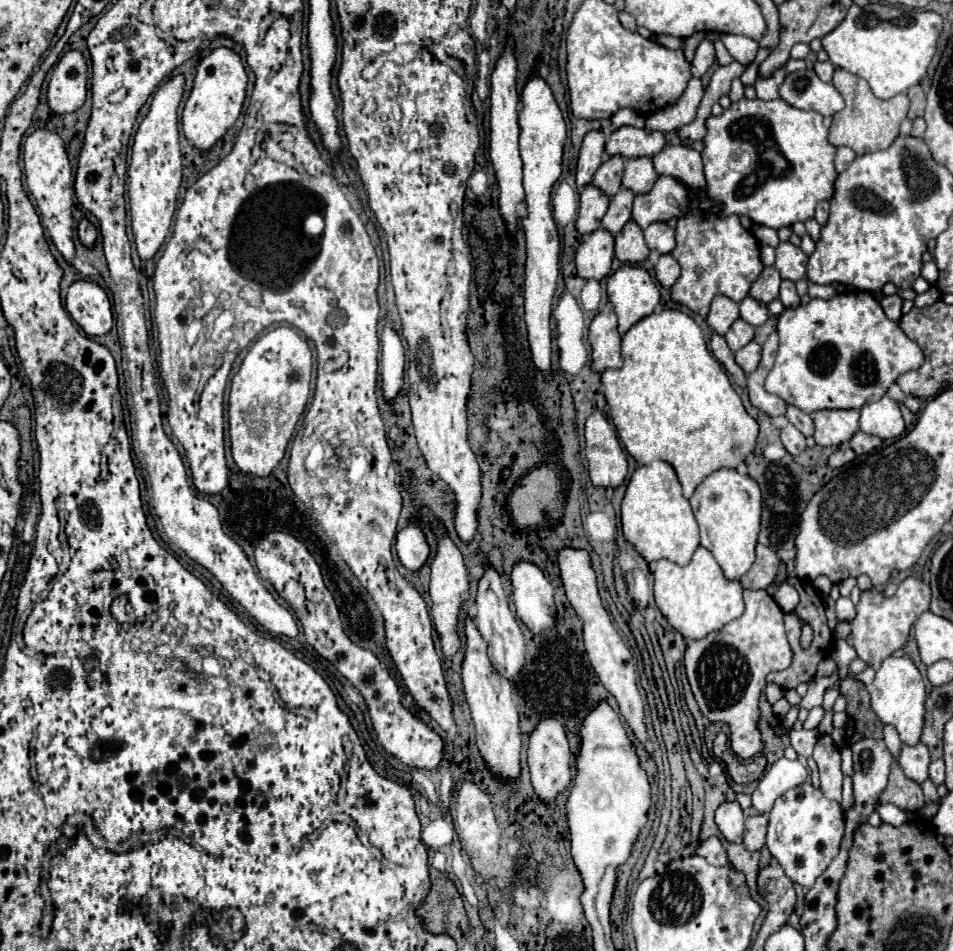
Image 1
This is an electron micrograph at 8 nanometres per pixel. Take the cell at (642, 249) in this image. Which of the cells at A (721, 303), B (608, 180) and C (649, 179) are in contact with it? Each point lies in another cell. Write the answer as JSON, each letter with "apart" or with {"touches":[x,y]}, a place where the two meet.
{"A":"apart","B":"apart","C":"apart"}

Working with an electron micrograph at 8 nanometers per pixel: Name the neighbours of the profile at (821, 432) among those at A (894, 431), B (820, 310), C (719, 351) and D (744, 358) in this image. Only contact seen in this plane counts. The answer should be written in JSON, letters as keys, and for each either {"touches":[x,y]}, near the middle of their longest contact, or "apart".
{"A":{"touches":[858,420]},"B":{"touches":[835,408]},"C":"apart","D":"apart"}

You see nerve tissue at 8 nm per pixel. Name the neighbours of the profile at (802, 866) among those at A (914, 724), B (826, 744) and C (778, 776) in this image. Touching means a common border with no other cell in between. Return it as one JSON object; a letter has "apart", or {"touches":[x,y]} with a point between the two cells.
{"A":"apart","B":{"touches":[827,797]},"C":{"touches":[784,792]}}

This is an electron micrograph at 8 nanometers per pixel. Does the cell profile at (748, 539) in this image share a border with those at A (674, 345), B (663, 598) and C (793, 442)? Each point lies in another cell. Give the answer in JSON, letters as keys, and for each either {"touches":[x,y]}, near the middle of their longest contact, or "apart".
{"A":{"touches":[710,474]},"B":{"touches":[717,564]},"C":"apart"}

